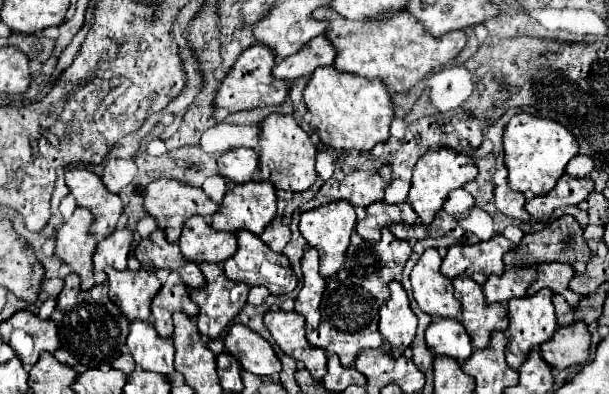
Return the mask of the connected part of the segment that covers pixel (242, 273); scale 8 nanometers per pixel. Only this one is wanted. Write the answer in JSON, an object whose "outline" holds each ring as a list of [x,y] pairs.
{"outline":[[[240,230],[236,238],[238,238],[236,254],[222,264],[226,278],[230,278],[234,282],[244,282],[248,286],[266,286],[270,290],[270,294],[276,294],[276,296],[288,294],[296,288],[298,278],[284,254],[270,250],[256,234],[250,234],[248,230]]]}

